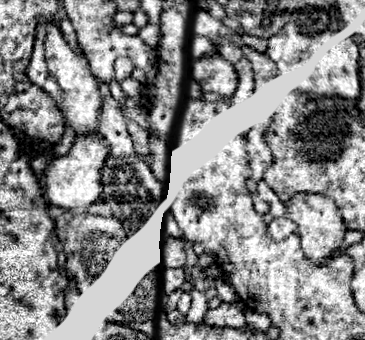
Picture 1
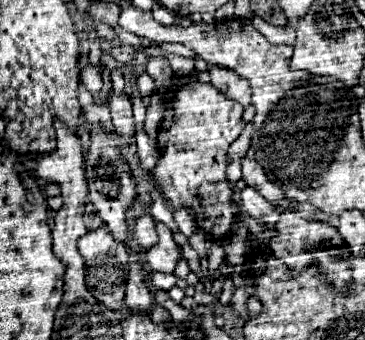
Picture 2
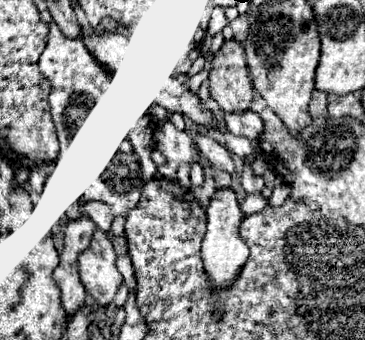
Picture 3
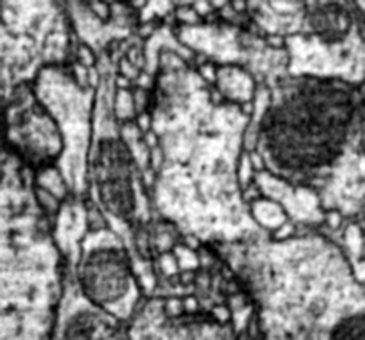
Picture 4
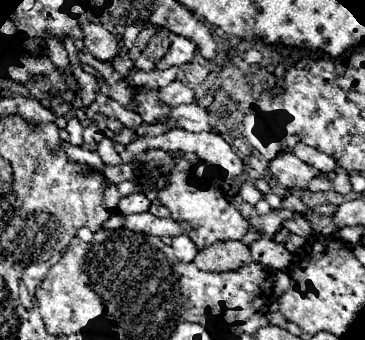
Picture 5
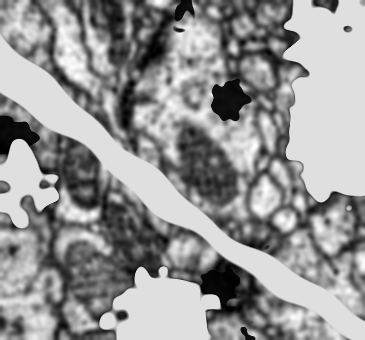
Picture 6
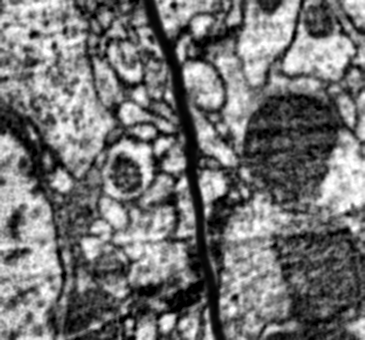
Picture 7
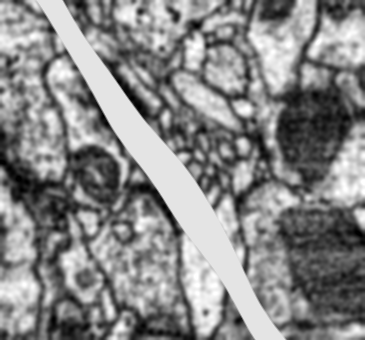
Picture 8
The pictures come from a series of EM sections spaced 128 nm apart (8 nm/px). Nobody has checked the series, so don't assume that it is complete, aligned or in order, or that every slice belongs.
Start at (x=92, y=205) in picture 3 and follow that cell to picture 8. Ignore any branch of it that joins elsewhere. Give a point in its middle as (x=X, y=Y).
(x=91, y=222)

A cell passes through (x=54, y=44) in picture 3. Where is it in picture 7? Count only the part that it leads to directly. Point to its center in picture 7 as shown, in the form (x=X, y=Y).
(x=128, y=173)

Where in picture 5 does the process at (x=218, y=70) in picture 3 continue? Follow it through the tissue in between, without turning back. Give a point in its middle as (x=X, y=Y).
(x=223, y=256)

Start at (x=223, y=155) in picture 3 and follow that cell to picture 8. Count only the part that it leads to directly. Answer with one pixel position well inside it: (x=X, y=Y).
(x=228, y=153)

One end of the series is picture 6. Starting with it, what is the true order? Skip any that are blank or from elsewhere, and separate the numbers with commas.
6, 1, 4, 2, 5, 7, 8, 3

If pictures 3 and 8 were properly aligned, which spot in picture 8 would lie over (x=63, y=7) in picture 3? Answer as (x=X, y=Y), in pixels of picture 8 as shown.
(x=80, y=10)

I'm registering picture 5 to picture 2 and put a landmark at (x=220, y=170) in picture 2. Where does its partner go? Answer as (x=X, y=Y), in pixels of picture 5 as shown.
(x=159, y=199)

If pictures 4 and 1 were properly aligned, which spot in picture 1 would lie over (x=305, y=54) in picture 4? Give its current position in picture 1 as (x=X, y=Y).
(x=287, y=52)

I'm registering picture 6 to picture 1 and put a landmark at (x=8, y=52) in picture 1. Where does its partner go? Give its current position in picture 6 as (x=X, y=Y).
(x=26, y=47)

